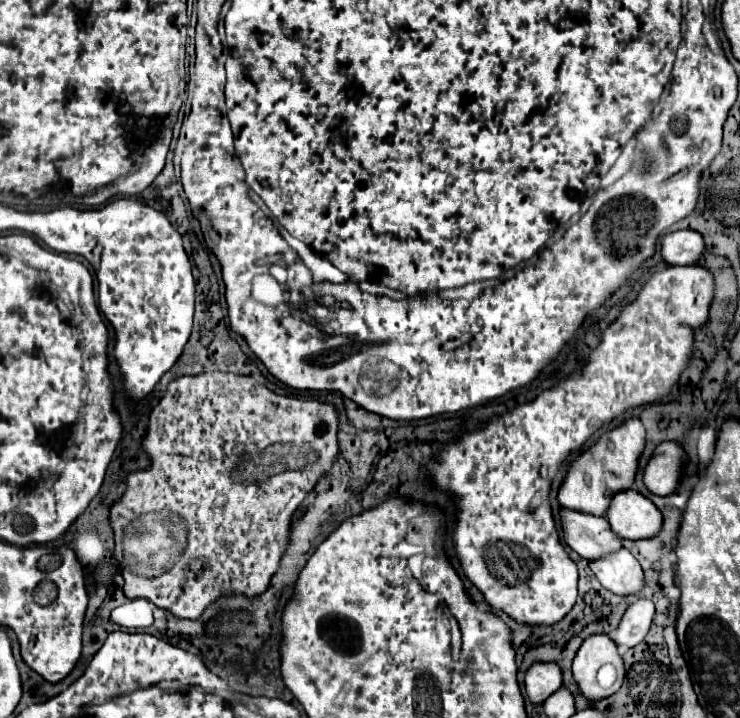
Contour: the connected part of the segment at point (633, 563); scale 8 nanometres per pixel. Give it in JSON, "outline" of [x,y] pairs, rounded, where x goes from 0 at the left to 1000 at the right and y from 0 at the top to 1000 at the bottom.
{"outline":[[[845,763],[796,783],[796,791],[812,816],[834,830],[858,830],[872,816],[872,802],[864,780]]]}

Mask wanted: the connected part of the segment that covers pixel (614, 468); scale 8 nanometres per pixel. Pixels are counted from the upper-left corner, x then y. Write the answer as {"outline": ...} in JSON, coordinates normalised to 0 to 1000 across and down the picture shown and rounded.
{"outline":[[[853,582],[845,591],[828,596],[793,630],[788,630],[766,657],[766,666],[755,682],[755,699],[761,708],[780,713],[793,713],[804,719],[818,719],[820,708],[834,685],[858,677],[858,663],[864,652],[864,638],[872,624],[872,596],[864,582]]]}

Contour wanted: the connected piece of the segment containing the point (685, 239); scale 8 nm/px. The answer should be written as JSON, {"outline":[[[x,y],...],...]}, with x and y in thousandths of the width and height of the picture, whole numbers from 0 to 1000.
{"outline":[[[920,320],[899,329],[893,357],[901,368],[926,370],[926,368],[939,368],[950,351],[953,351],[950,329],[945,329],[945,323]]]}

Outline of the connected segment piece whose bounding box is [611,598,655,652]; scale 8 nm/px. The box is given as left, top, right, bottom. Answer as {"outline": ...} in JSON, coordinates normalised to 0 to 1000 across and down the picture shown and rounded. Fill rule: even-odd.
{"outline":[[[872,833],[858,836],[847,847],[839,869],[826,883],[826,889],[834,894],[839,908],[845,908],[845,905],[850,905],[872,891],[872,886],[880,875],[882,858],[885,858],[885,841],[880,836],[872,836]]]}

